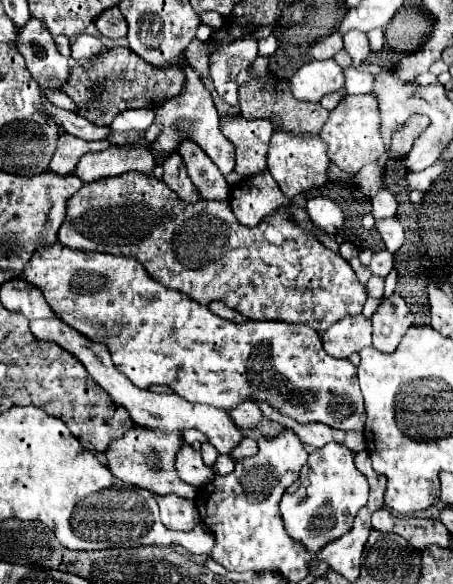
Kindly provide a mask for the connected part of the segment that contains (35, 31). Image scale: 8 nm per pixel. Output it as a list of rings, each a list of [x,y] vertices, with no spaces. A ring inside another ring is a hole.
[[[31,17],[27,25],[17,31],[17,49],[25,57],[27,69],[41,89],[61,89],[65,77],[69,77],[69,59],[57,51],[55,41],[45,27],[43,21]]]

